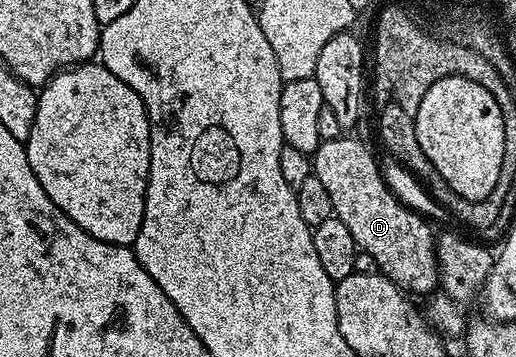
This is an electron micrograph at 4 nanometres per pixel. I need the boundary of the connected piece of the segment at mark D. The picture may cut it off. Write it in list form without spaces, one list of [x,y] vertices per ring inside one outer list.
[[[342,135],[322,141],[316,153],[312,154],[313,176],[323,183],[327,195],[331,195],[331,207],[333,216],[338,217],[347,231],[351,231],[351,239],[355,239],[358,250],[372,255],[375,259],[379,272],[387,279],[391,279],[406,294],[429,293],[439,285],[441,267],[437,264],[437,243],[435,232],[417,213],[412,213],[403,202],[397,201],[397,197],[385,186],[381,178],[381,169],[373,158],[373,153],[361,141],[349,137],[353,135]]]

